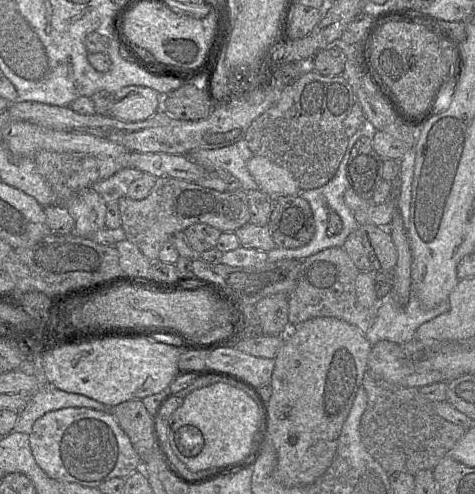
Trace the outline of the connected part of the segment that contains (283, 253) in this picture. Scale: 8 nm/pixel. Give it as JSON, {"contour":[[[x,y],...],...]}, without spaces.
{"contour":[[[365,120],[359,127],[359,129],[351,137],[349,137],[347,149],[345,151],[343,159],[336,174],[329,182],[316,189],[306,191],[301,190],[300,196],[309,202],[315,221],[315,234],[312,237],[311,241],[308,244],[295,249],[275,247],[274,249],[267,252],[269,262],[283,259],[303,260],[306,257],[314,255],[327,248],[343,247],[349,234],[359,227],[359,224],[355,219],[353,212],[349,209],[344,201],[344,193],[348,188],[350,188],[347,179],[347,167],[351,151],[356,141],[360,137],[368,134],[371,128],[375,129],[375,127],[368,120]]]}

